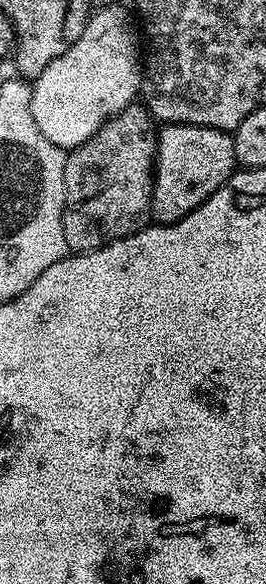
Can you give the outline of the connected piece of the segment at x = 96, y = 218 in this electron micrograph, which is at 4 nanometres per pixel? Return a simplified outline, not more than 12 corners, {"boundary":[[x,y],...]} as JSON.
{"boundary":[[133,104],[65,157],[69,251],[149,225],[157,133]]}

